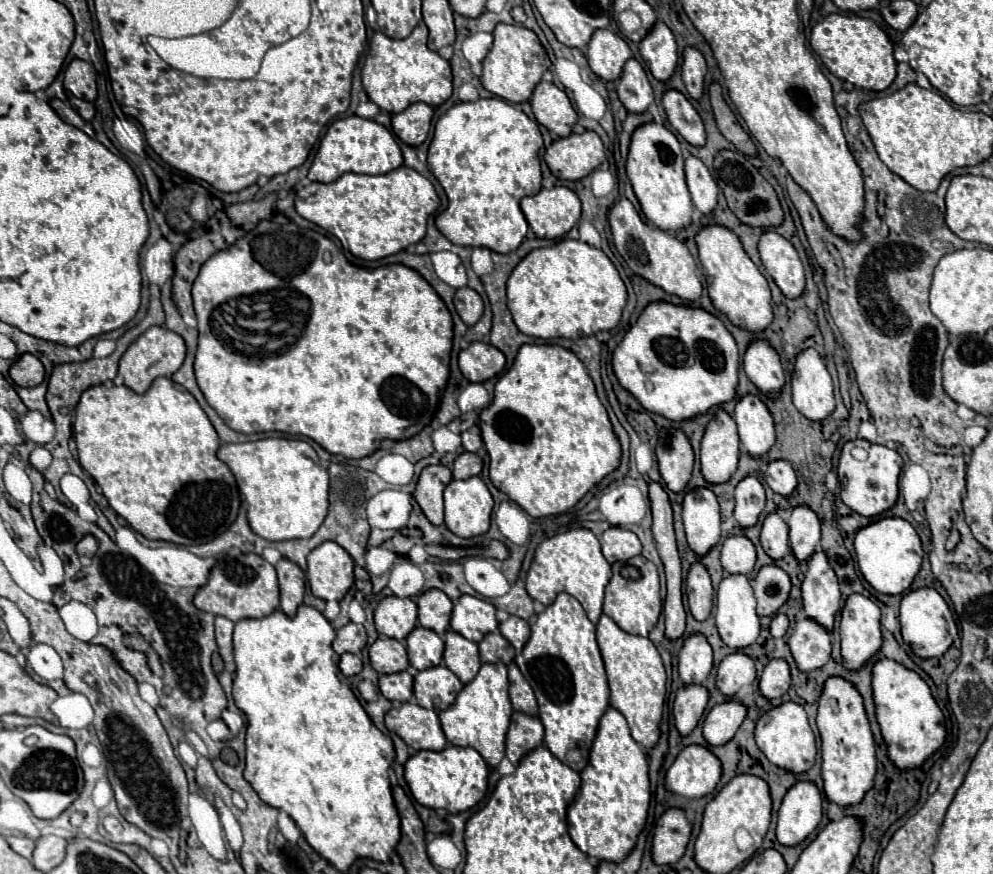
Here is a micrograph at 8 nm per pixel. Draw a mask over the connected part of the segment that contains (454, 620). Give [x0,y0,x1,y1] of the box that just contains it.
[451,595,497,643]

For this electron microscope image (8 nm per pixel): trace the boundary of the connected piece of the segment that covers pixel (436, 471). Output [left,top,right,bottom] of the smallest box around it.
[413,465,453,525]

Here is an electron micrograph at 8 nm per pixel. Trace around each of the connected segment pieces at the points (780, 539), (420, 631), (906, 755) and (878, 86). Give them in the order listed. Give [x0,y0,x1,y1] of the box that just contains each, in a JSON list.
[[761,513,791,561],[407,625,443,671],[873,659,945,769],[811,15,897,91]]

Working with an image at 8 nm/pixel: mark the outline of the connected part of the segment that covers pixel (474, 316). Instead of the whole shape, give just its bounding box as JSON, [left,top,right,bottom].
[455,287,483,327]

